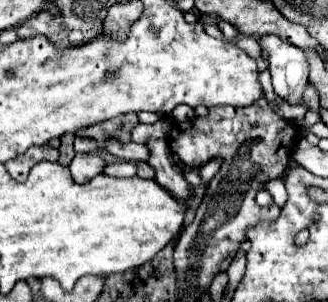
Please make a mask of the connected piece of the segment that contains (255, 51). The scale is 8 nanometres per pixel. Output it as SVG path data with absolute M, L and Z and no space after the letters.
M239 37L239 39L235 39L235 45L237 47L241 47L247 55L251 55L257 63L261 63L261 69L265 67L263 65L263 55L261 55L261 47L259 47L259 43L257 43L257 39L255 37Z

